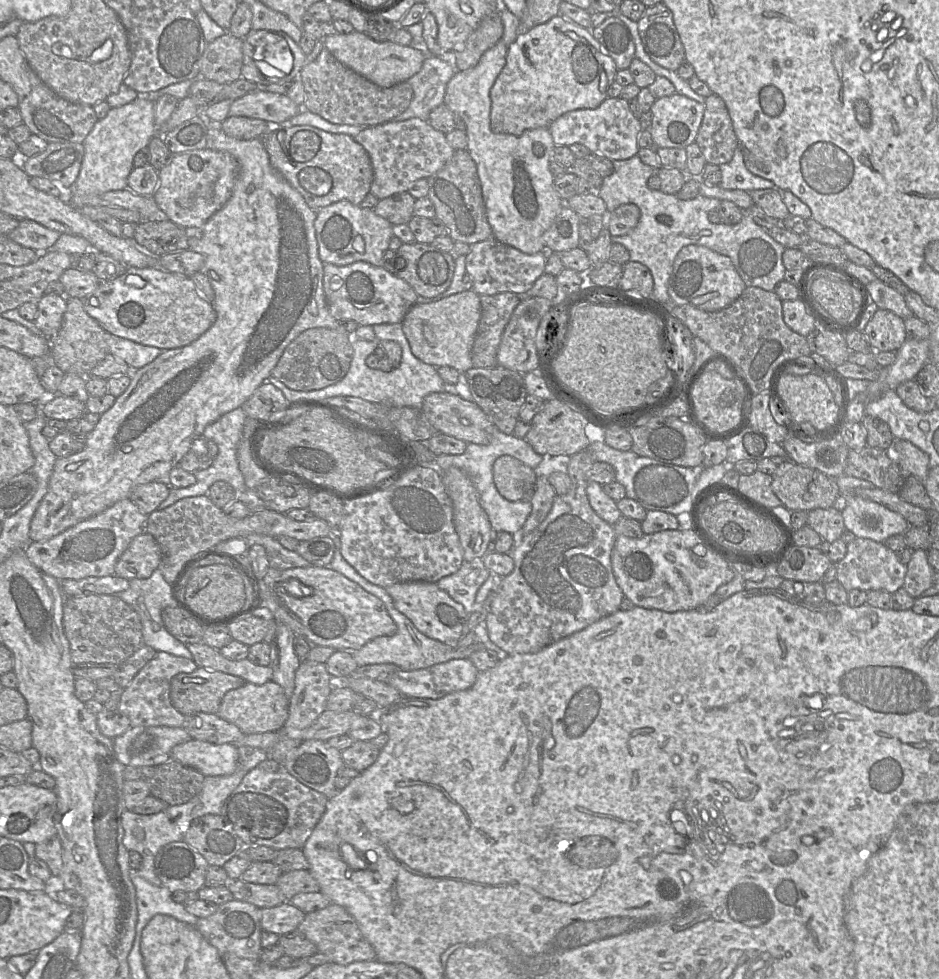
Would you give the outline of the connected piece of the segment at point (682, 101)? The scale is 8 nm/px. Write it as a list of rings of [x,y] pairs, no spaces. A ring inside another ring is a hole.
[[[682,94],[656,99],[651,107],[650,133],[655,148],[686,148],[695,142],[704,115],[704,105]]]

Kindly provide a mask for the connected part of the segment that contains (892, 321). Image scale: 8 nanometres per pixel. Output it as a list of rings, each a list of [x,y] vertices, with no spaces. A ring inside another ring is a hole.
[[[885,309],[875,312],[864,333],[876,352],[897,351],[908,338],[904,319]]]

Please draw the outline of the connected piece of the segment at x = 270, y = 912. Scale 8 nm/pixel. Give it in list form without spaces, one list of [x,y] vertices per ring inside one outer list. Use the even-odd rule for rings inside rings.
[[[291,904],[261,909],[261,927],[279,936],[295,931],[305,918],[305,913]]]

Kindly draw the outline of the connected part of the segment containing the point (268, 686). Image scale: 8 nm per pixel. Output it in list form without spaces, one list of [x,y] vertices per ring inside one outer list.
[[[271,680],[262,685],[246,682],[242,687],[229,690],[217,715],[236,725],[244,735],[251,735],[281,730],[288,718],[288,711],[289,697],[280,685]]]

